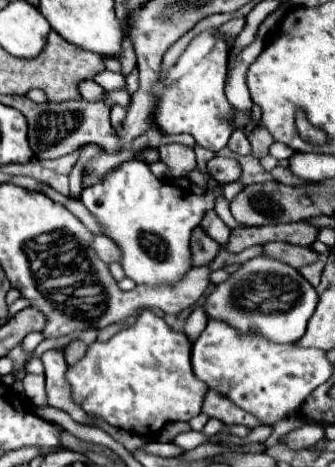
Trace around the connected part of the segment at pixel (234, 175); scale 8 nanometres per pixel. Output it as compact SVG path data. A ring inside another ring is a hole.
M215 156L209 160L207 164L207 172L219 182L219 184L227 184L227 182L235 182L241 176L241 164L235 158L221 158Z

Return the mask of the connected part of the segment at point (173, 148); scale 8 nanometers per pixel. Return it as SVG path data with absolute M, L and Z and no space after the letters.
M169 144L163 146L163 152L159 152L163 158L159 158L161 162L165 162L171 170L171 178L181 180L187 178L191 170L195 170L195 152L191 148L179 146L179 144Z

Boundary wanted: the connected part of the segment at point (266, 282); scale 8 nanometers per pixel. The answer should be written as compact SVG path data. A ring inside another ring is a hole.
M263 254L243 262L225 282L217 284L213 294L209 294L205 300L205 312L207 318L223 320L237 328L239 334L255 332L269 338L269 342L293 344L305 334L317 302L319 294L299 270Z

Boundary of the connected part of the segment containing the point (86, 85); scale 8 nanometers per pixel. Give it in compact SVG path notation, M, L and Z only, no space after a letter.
M81 80L79 82L79 92L85 100L99 100L105 90L99 84L95 84L93 80Z

